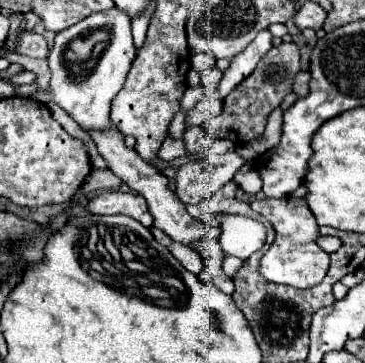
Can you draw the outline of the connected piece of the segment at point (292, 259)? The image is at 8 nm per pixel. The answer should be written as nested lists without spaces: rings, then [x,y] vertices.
[[[265,198],[265,200],[253,200],[251,208],[255,208],[261,216],[265,216],[275,232],[277,238],[273,246],[265,252],[259,264],[259,274],[267,282],[275,284],[289,284],[301,290],[307,290],[311,286],[317,286],[329,268],[329,254],[323,252],[317,246],[317,236],[319,236],[319,226],[315,222],[315,216],[311,214],[307,202],[303,198]]]

